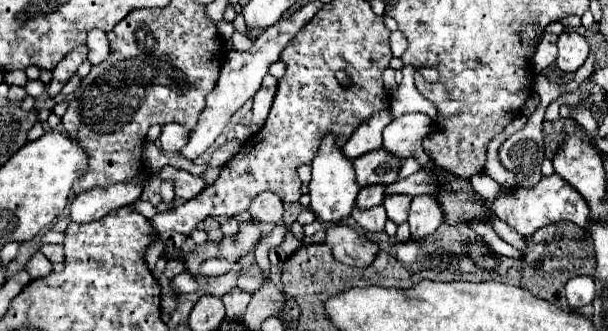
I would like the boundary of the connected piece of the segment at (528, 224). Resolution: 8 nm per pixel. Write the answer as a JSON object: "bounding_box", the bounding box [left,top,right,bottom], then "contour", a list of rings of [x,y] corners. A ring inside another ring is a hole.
{"bounding_box":[492,173,590,237],"contour":[[[556,173],[550,177],[542,177],[540,183],[536,187],[532,187],[530,191],[514,189],[514,195],[506,195],[492,203],[494,213],[502,221],[510,223],[510,227],[514,227],[524,237],[530,237],[536,229],[546,227],[550,223],[558,223],[558,221],[572,221],[578,227],[586,229],[588,221],[590,221],[590,209],[586,209],[586,205],[588,205],[586,199]]]}

